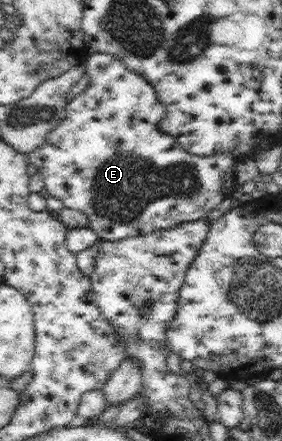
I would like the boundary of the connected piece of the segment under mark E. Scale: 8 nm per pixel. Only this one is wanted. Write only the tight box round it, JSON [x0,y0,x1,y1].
[28,53,241,241]

